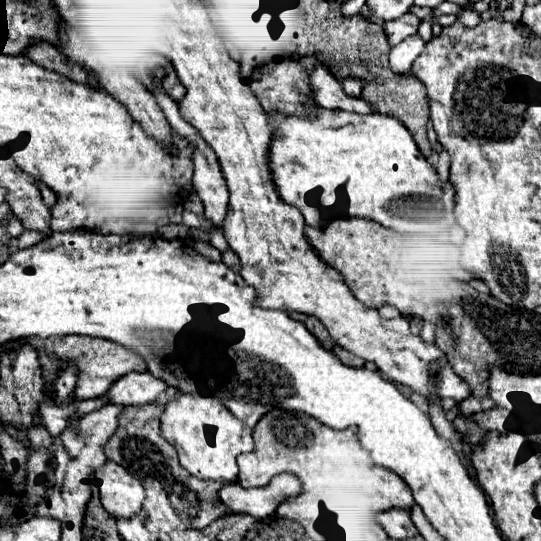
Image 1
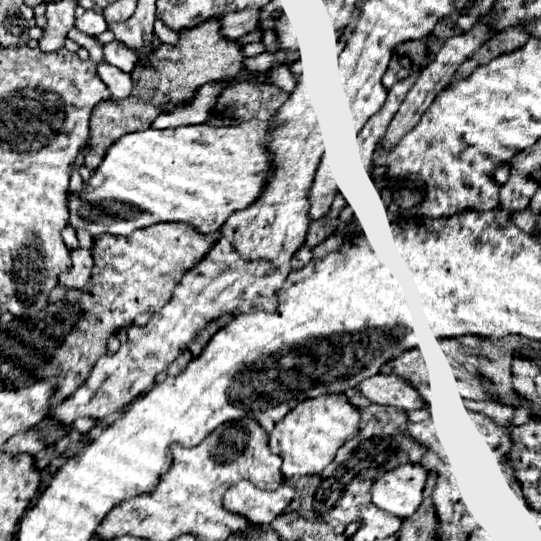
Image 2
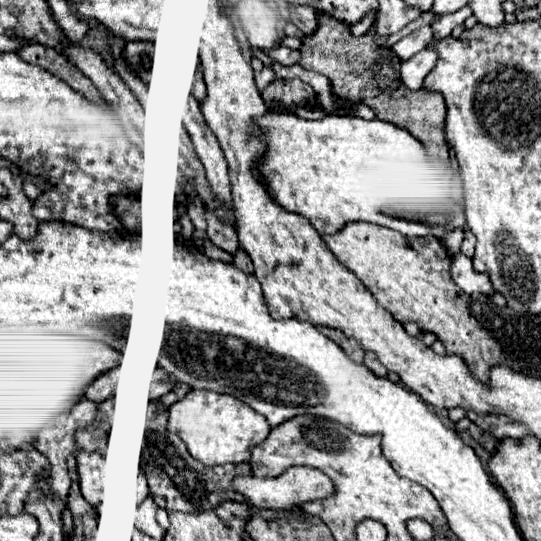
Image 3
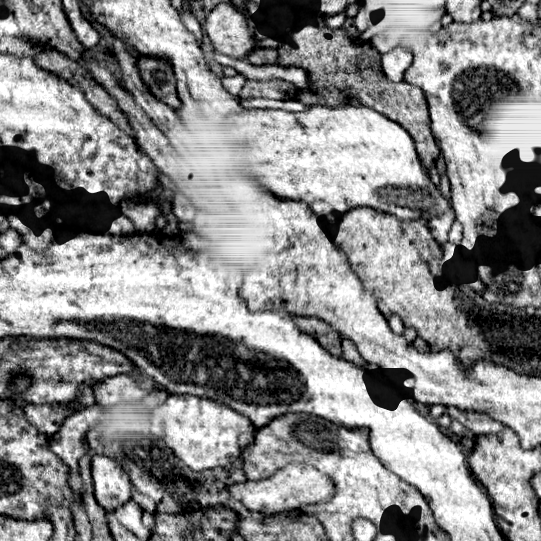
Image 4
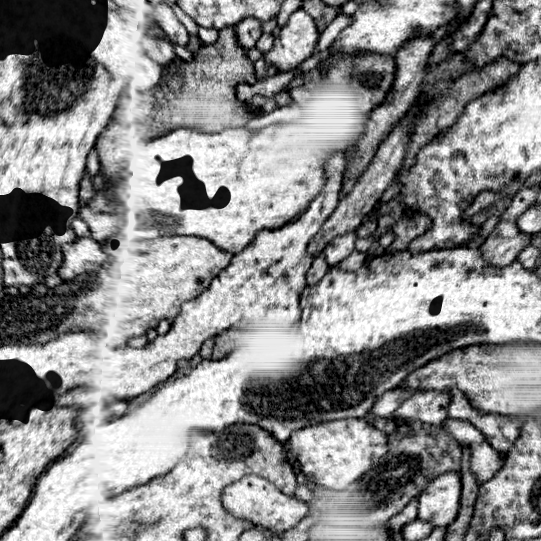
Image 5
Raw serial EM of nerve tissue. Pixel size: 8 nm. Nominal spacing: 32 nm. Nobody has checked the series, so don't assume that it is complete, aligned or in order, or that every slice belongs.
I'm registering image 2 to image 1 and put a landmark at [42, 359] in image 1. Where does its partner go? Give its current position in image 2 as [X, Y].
[504, 359]

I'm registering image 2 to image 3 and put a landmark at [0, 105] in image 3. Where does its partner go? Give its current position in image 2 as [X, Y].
[539, 93]

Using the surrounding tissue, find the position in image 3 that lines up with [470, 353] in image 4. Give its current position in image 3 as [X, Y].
[485, 356]

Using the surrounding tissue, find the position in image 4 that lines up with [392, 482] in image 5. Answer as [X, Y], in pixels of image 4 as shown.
[148, 461]

